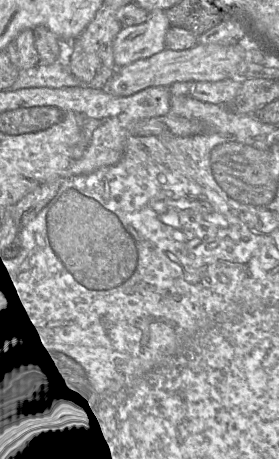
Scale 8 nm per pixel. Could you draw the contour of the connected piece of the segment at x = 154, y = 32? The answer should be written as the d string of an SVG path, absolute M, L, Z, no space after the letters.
M156 9L142 24L122 28L113 42L116 69L166 49L165 36L170 26L166 11Z

